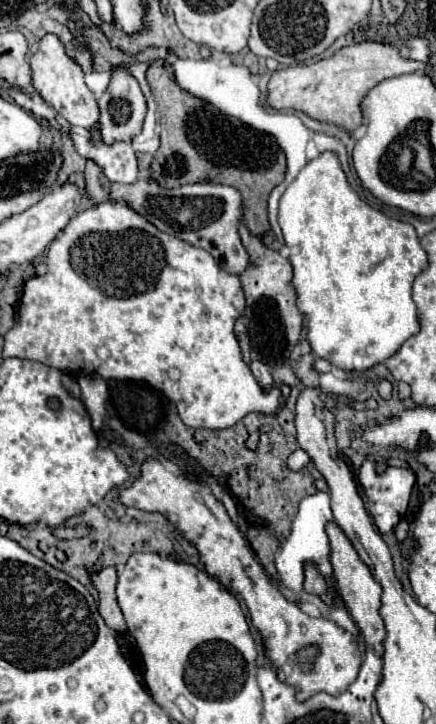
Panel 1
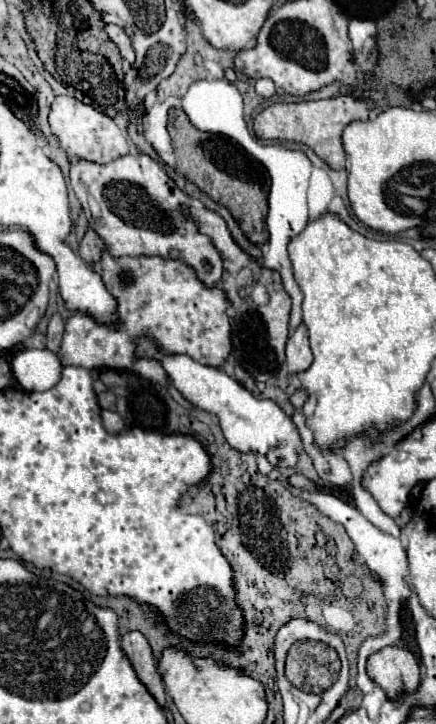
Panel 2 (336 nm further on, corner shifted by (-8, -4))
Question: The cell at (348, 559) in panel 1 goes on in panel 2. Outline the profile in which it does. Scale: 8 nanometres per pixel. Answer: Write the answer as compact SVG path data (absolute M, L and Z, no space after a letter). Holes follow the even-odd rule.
M386 646L374 652L366 662L366 670L390 698L396 698L402 690L416 690L420 682L418 660L404 646Z

